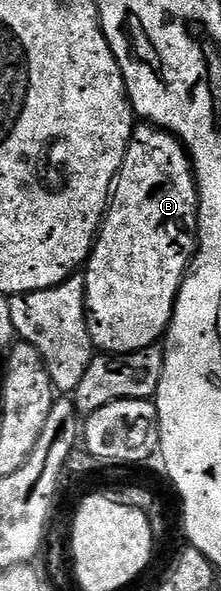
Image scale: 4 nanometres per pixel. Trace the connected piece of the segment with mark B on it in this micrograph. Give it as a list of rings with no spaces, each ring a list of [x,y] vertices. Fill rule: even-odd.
[[[152,123],[134,126],[123,165],[119,169],[105,218],[83,268],[85,276],[85,320],[98,352],[122,355],[145,351],[162,338],[173,319],[173,306],[185,273],[197,250],[197,181],[189,153],[177,136]]]

